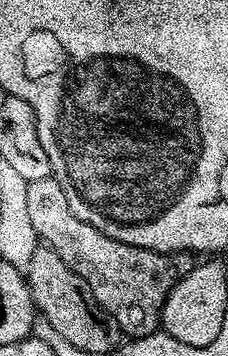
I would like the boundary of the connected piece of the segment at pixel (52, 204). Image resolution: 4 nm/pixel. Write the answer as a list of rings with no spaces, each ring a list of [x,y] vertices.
[[[49,177],[29,183],[28,200],[30,217],[37,221],[45,219],[45,223],[42,223],[38,231],[39,238],[47,246],[54,248],[62,257],[62,261],[66,261],[66,265],[70,265],[70,269],[74,269],[74,273],[78,273],[78,277],[82,277],[82,281],[90,285],[90,293],[94,293],[98,305],[102,305],[102,309],[109,311],[114,321],[118,321],[121,332],[128,337],[154,334],[161,326],[160,313],[164,309],[166,297],[173,285],[192,271],[193,256],[187,251],[177,251],[175,254],[161,253],[126,245],[114,237],[106,237],[106,233],[94,229],[94,225],[89,223],[81,225],[80,219],[74,217],[74,209],[70,209],[70,201],[66,201],[66,193],[62,193],[62,185],[58,185],[58,181],[54,178]]]

